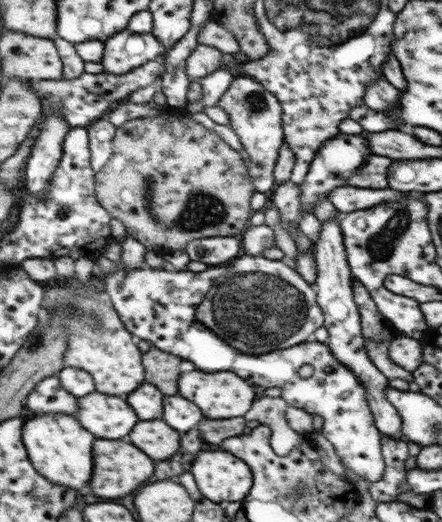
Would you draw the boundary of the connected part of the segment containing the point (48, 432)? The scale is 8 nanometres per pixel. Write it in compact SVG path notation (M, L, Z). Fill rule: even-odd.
M49 412L40 416L25 413L24 417L26 421L22 429L23 443L36 472L54 484L74 490L84 488L92 478L94 436L86 432L76 418L61 412Z

